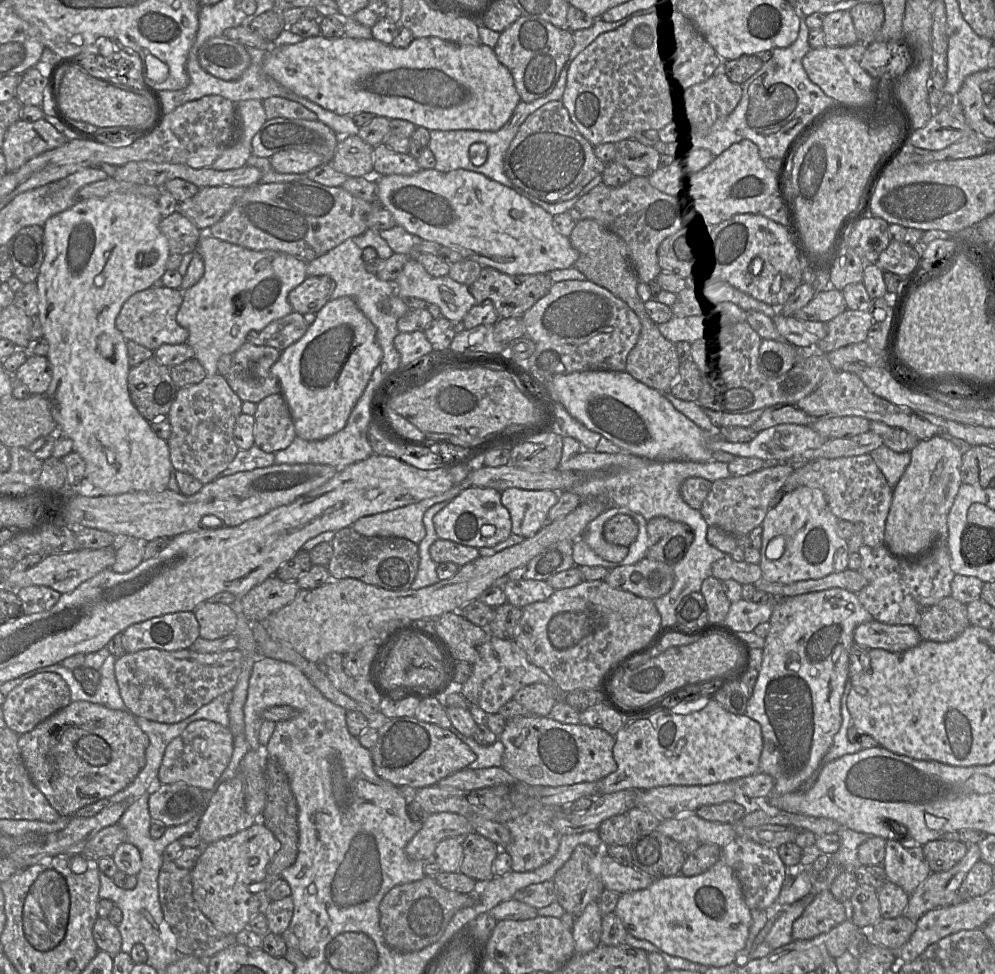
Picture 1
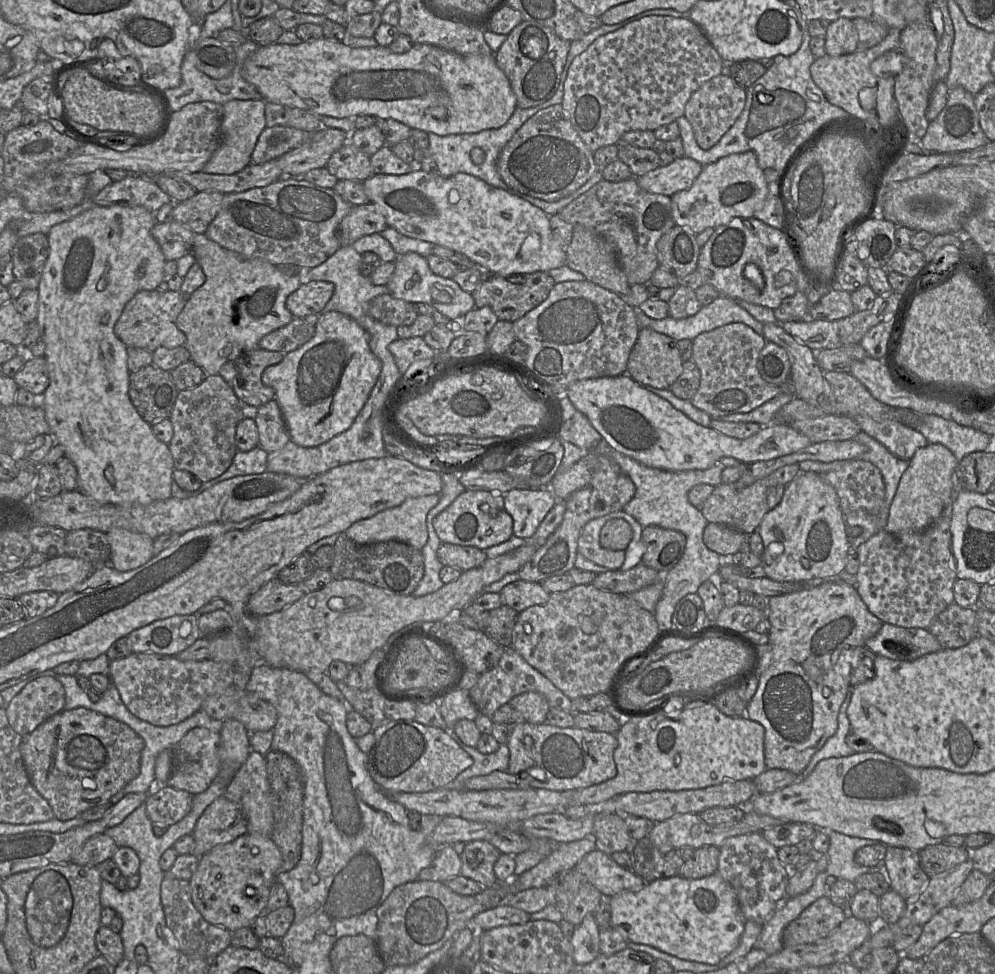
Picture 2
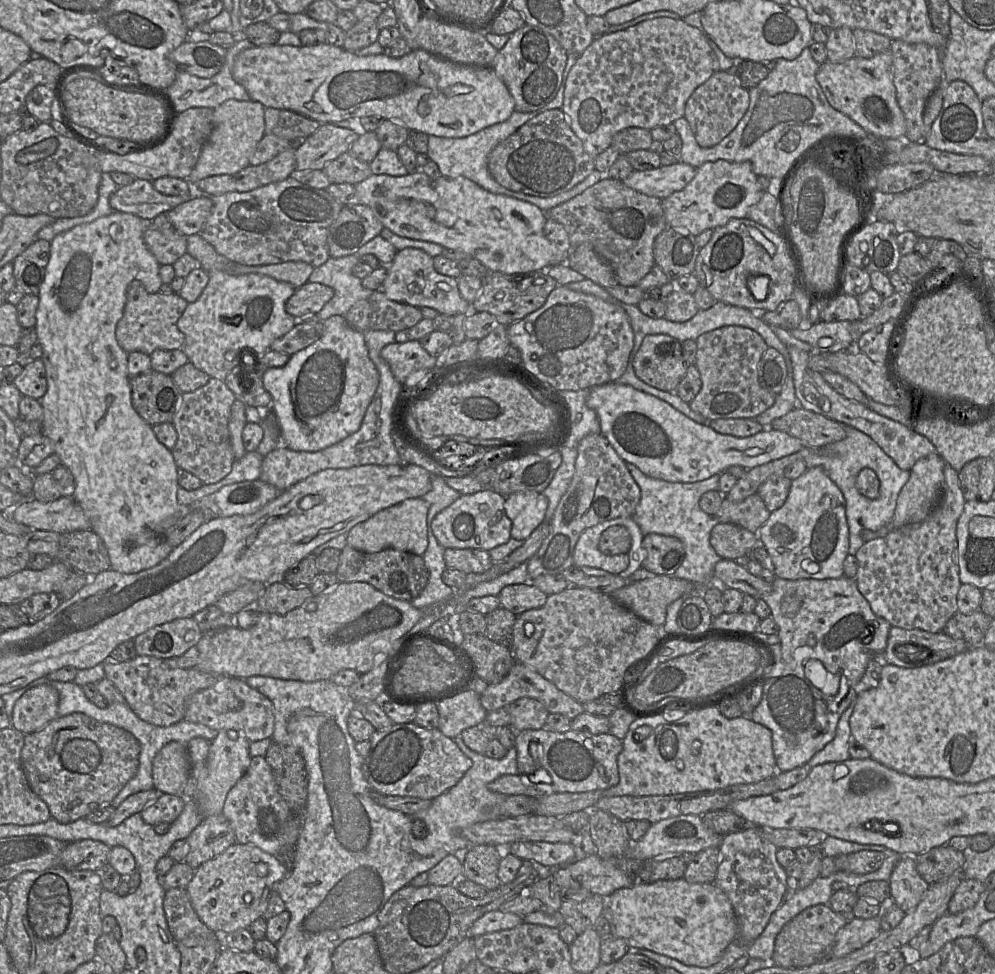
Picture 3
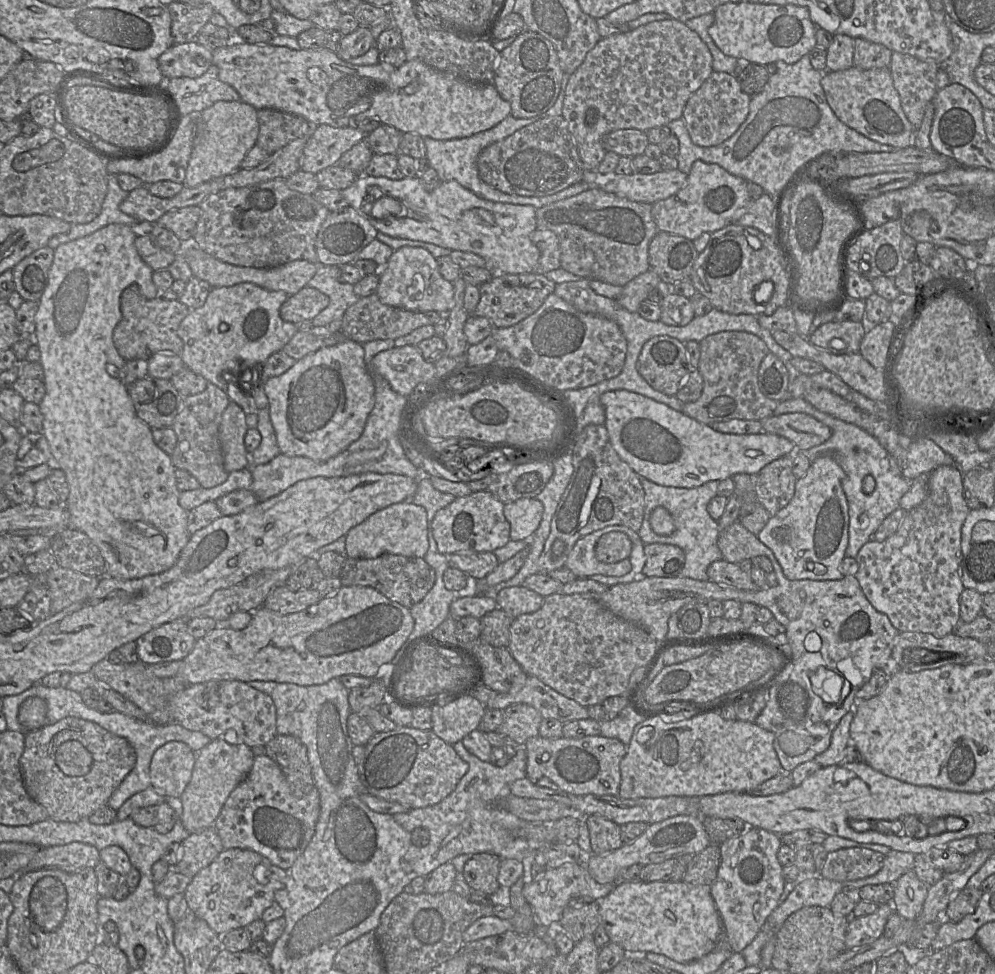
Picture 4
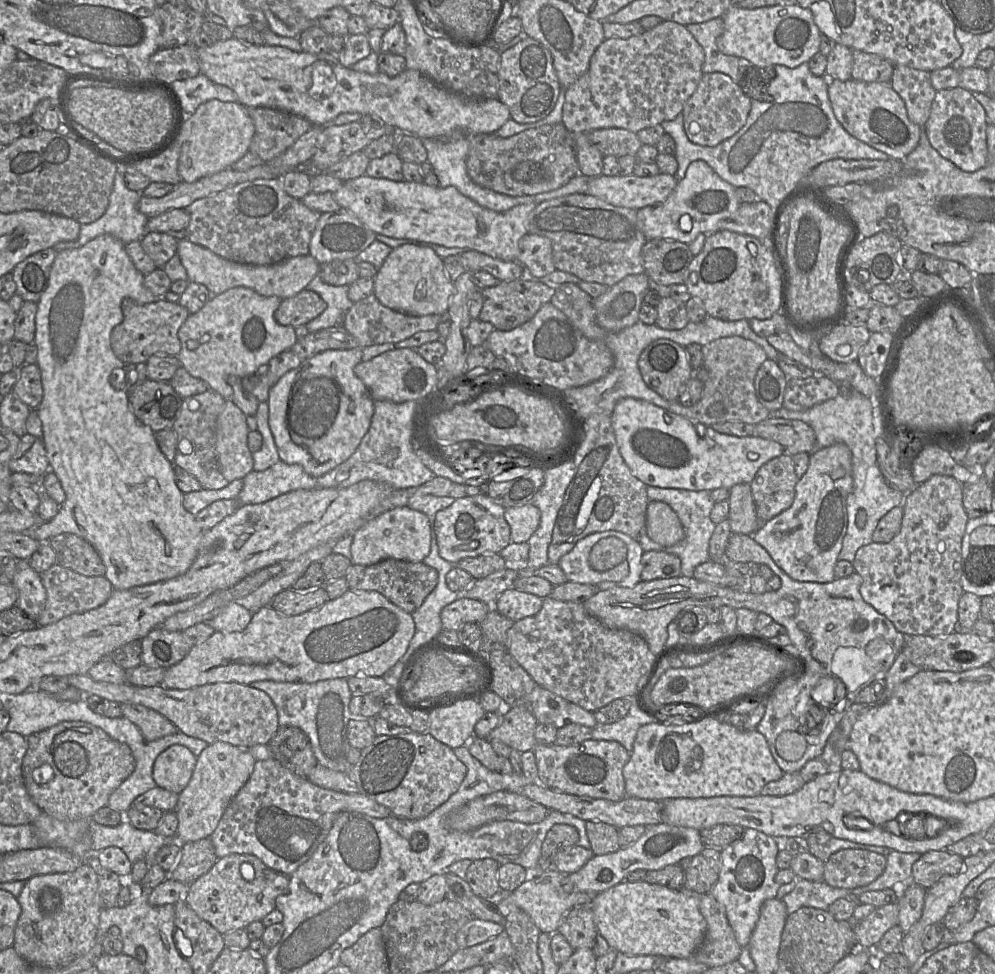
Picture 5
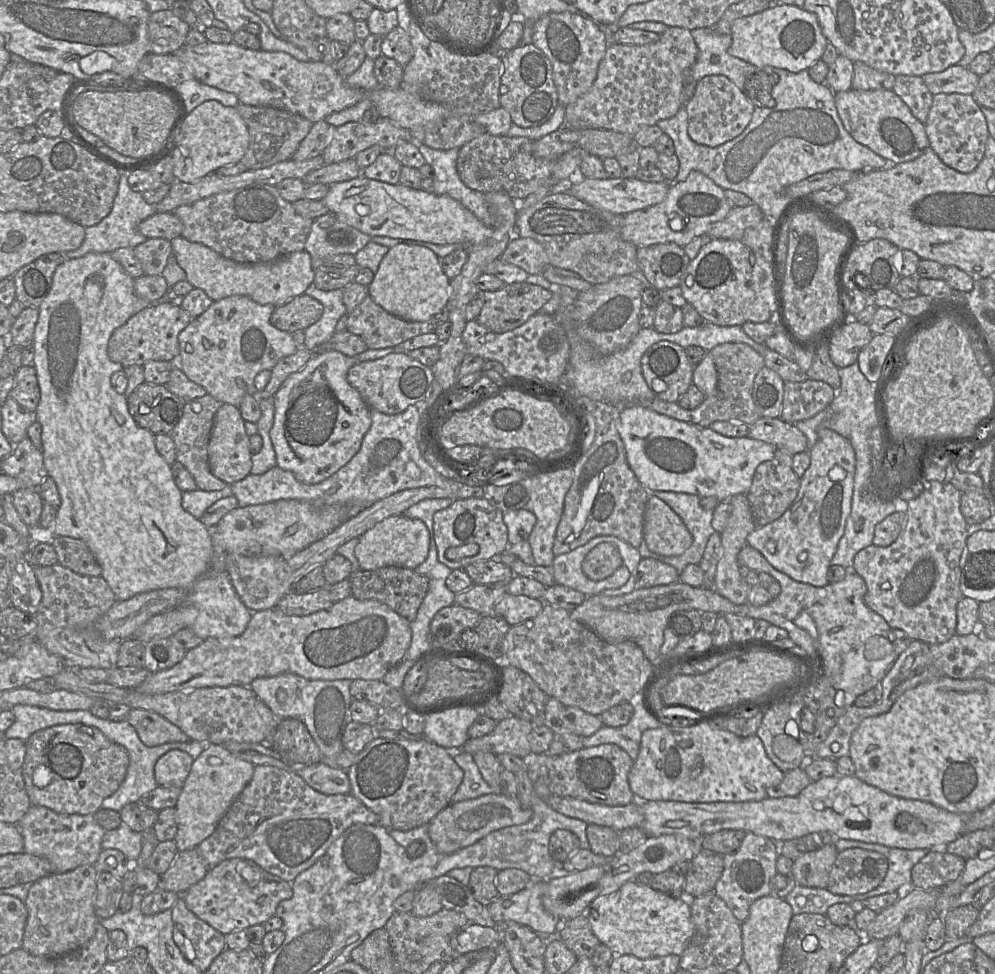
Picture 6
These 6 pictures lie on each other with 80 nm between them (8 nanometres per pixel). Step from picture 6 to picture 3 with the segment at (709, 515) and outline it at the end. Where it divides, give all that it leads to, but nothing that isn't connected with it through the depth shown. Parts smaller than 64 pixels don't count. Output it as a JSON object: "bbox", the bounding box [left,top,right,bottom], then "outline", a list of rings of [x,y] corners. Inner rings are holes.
{"bbox":[627,463,721,586],"outline":[[[627,463],[627,467],[641,490],[640,502],[636,507],[633,519],[643,535],[656,533],[672,536],[679,539],[684,546],[684,560],[673,576],[701,586],[718,584],[714,578],[714,567],[721,558],[710,544],[710,534],[713,527],[720,522],[705,513],[700,508],[699,501],[704,493],[718,490],[720,475],[713,475],[697,482],[679,483],[647,476],[631,463]]]}

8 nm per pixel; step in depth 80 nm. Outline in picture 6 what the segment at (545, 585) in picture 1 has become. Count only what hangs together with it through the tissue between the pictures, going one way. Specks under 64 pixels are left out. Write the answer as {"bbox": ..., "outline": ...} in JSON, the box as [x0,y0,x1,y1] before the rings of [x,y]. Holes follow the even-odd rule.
{"bbox":[493,592,544,626],"outline":[[[506,592],[496,603],[493,613],[505,619],[510,626],[536,617],[544,608],[542,599]]]}

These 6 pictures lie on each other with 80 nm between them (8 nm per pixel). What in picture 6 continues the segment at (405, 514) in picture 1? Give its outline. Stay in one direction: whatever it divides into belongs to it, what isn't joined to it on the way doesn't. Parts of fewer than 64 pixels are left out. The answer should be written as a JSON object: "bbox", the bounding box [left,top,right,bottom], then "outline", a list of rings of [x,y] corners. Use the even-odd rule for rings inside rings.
{"bbox":[354,514,430,570],"outline":[[[400,514],[382,520],[363,533],[354,553],[362,570],[376,570],[386,566],[415,569],[426,560],[429,548],[430,536],[425,523]]]}

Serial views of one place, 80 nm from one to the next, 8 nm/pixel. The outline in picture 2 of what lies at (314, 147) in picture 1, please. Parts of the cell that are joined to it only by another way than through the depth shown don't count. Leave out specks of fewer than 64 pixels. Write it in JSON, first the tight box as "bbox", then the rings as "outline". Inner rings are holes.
{"bbox":[252,126,312,164],"outline":[[[288,126],[265,127],[252,152],[252,162],[261,164],[278,159],[288,151],[299,148],[312,138],[312,133]]]}

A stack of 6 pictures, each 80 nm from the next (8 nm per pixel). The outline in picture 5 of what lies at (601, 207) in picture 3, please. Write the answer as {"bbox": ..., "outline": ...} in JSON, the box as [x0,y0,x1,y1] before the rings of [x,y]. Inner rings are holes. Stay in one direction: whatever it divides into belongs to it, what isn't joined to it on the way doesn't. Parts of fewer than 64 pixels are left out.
{"bbox":[528,193,647,287],"outline":[[[585,193],[570,194],[538,204],[529,215],[528,232],[551,241],[556,270],[573,274],[582,281],[610,287],[626,276],[642,274],[645,271],[641,252],[647,238],[638,226],[637,210],[614,206]]]}

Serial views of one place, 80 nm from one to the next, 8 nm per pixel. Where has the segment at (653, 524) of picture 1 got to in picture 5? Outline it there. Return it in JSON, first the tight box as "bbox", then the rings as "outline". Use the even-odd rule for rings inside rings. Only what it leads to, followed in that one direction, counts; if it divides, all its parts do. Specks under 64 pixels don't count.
{"bbox":[641,551,681,580],"outline":[[[645,551],[641,559],[641,580],[667,579],[681,576],[681,560],[664,551]]]}

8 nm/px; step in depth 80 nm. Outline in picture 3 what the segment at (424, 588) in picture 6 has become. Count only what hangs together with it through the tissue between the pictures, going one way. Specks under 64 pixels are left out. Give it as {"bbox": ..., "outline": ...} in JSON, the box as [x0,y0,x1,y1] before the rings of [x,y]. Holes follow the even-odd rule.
{"bbox":[335,544,429,602],"outline":[[[348,544],[341,550],[335,574],[339,582],[366,582],[390,597],[409,602],[421,594],[429,581],[429,569],[422,556],[394,548],[366,553]]]}

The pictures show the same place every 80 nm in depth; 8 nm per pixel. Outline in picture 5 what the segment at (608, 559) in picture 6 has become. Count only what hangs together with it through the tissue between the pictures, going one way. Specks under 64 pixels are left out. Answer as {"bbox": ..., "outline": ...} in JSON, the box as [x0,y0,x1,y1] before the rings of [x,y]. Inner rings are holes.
{"bbox":[589,536,627,571],"outline":[[[615,536],[599,540],[592,547],[589,554],[589,564],[597,571],[606,571],[627,560],[626,544]]]}

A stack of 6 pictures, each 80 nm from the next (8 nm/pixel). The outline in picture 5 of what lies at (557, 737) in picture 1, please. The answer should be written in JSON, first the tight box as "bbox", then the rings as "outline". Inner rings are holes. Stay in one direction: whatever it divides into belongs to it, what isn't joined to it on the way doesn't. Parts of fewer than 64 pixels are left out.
{"bbox":[533,739,630,801],"outline":[[[588,739],[572,746],[536,744],[533,749],[538,782],[555,791],[619,801],[626,797],[623,767],[630,753],[616,741]]]}

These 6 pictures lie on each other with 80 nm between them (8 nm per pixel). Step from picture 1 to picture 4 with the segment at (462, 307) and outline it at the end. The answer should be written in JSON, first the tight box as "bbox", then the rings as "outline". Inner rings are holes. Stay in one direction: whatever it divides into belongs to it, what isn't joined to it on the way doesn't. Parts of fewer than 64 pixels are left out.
{"bbox":[376,246,453,313],"outline":[[[403,246],[394,250],[386,265],[379,270],[379,277],[376,294],[383,304],[410,311],[439,313],[448,313],[452,307],[453,283],[443,278],[436,258],[422,247]]]}

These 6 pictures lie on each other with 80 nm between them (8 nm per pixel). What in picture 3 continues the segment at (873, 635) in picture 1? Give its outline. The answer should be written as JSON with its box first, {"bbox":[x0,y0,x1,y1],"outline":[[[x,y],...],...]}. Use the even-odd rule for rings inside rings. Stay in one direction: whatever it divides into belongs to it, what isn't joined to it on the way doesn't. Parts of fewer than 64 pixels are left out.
{"bbox":[883,627,969,668],"outline":[[[891,627],[889,630],[887,646],[883,651],[885,663],[903,668],[916,668],[953,657],[969,649],[962,639],[954,639],[944,632],[928,632],[921,629],[904,629]]]}

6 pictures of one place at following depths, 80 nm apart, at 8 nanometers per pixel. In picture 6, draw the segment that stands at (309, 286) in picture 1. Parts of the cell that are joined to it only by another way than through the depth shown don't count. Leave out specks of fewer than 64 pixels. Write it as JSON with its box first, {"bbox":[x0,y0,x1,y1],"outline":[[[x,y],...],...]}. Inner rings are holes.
{"bbox":[270,293,323,333],"outline":[[[303,293],[283,305],[276,306],[270,321],[279,330],[294,333],[317,322],[323,311],[321,302]]]}

